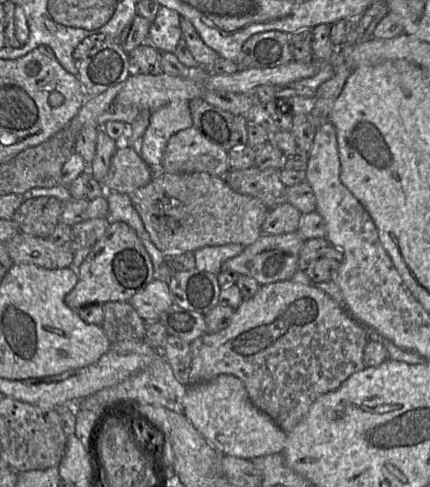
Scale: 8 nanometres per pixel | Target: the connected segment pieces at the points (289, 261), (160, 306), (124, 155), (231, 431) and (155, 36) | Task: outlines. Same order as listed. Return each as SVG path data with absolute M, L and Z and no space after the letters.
M296 231L281 235L261 236L250 246L246 247L240 254L226 260L222 266L223 271L233 271L239 275L254 278L261 286L277 281L289 280L300 268L299 252L304 239Z
M154 279L142 291L133 295L128 302L145 322L158 320L160 314L173 304L168 284L157 279Z
M122 143L114 153L108 173L102 181L107 192L130 195L154 177L136 150L136 145Z
M220 374L209 381L188 386L182 413L222 456L252 460L284 451L287 434L251 402L243 382L235 376Z
M161 6L156 18L151 22L148 43L162 53L174 53L182 38L180 20L178 12Z

